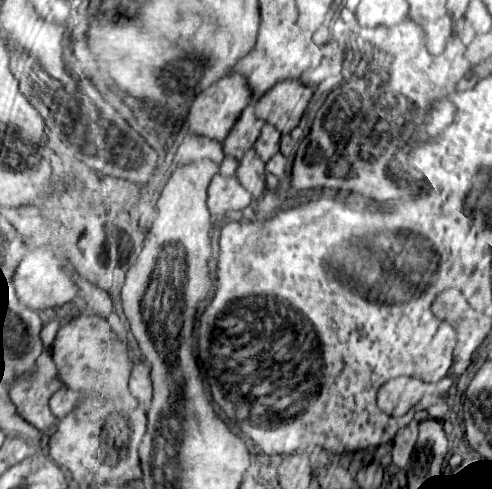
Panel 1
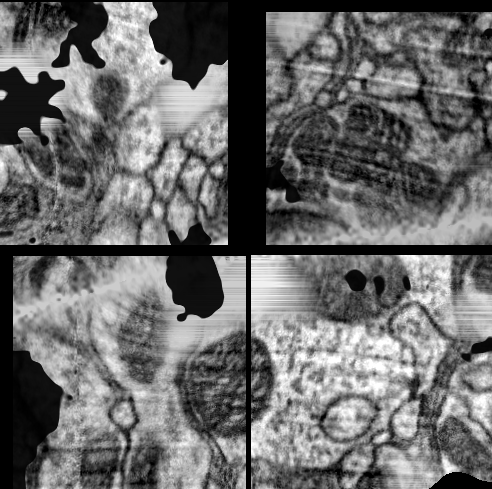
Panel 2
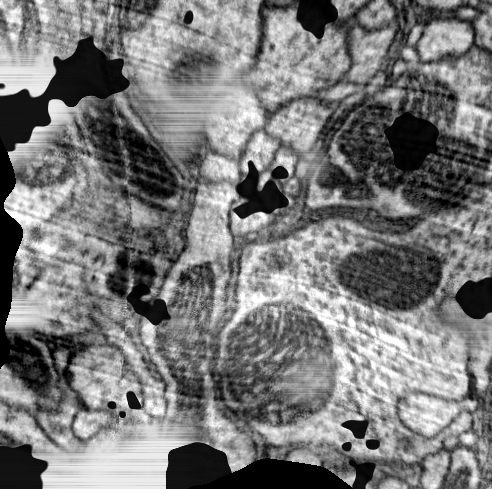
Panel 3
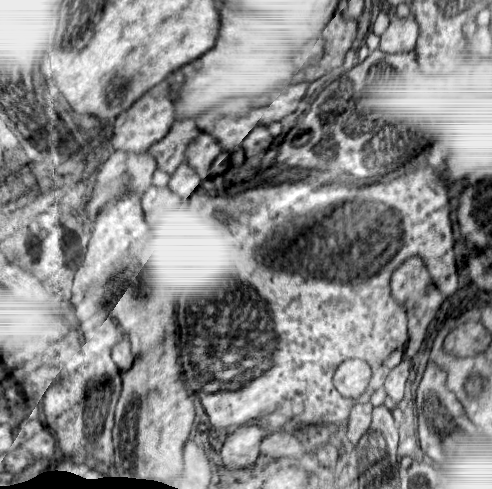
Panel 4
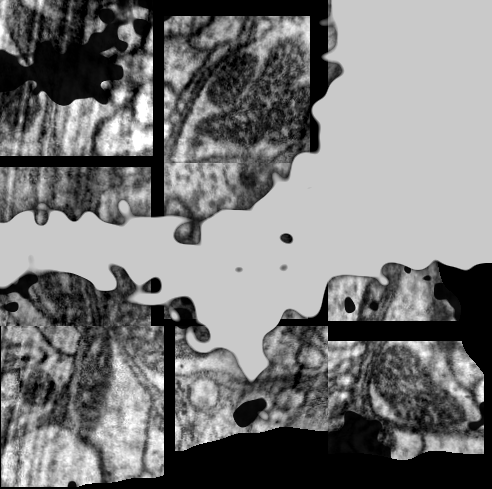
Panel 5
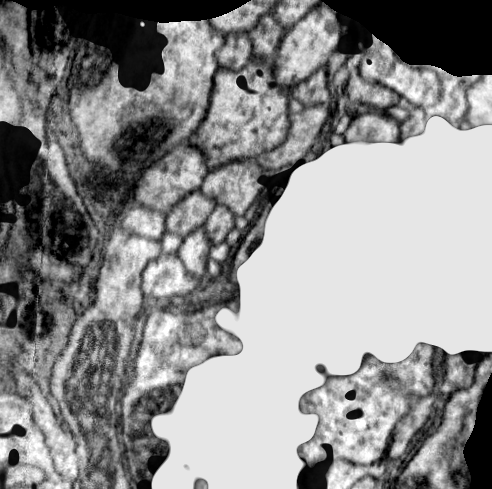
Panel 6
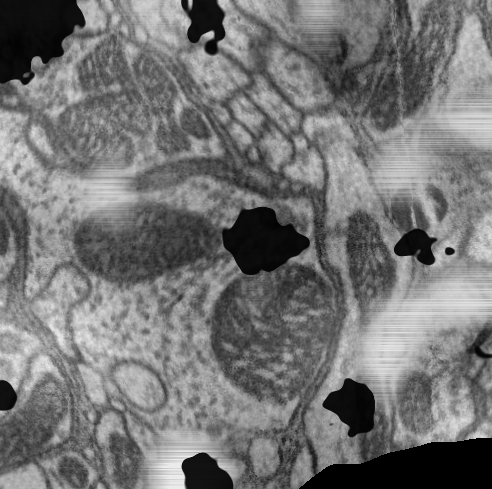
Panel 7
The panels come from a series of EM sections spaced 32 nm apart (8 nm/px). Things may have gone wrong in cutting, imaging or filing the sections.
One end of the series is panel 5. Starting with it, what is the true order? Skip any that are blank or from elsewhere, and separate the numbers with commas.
5, 6, 3, 1, 7, 2, 4

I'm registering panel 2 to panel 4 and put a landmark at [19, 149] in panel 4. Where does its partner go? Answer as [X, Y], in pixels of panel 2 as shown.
[23, 165]

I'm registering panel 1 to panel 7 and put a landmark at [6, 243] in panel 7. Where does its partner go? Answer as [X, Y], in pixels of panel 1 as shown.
[481, 220]

